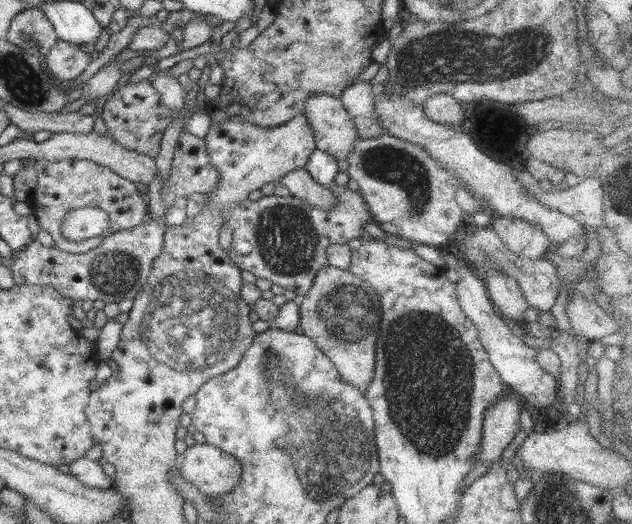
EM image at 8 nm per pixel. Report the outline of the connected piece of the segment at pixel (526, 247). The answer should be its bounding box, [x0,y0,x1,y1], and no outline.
[490,216,550,260]

